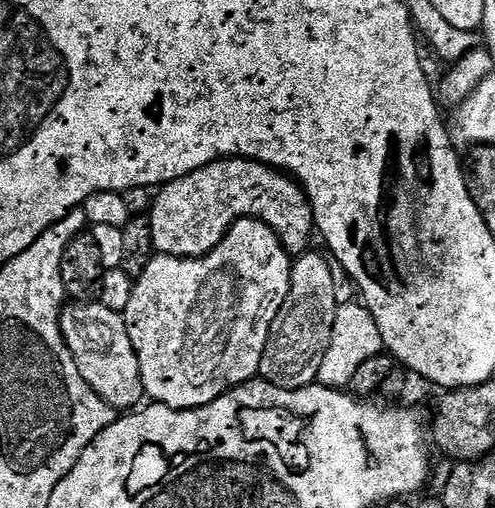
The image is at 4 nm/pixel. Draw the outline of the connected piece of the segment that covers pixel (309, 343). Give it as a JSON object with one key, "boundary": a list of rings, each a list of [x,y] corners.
{"boundary":[[[316,250],[296,257],[291,272],[291,290],[279,314],[275,314],[269,341],[261,355],[260,379],[283,390],[299,390],[318,383],[323,357],[327,355],[327,346],[331,346],[331,330],[335,330],[337,309],[334,279],[326,257],[320,256]]]}

